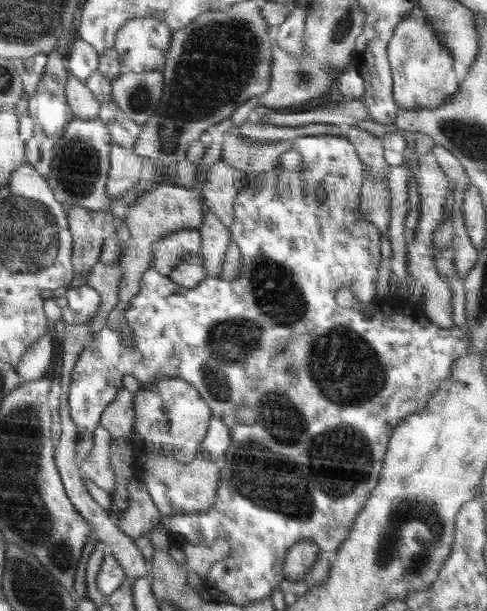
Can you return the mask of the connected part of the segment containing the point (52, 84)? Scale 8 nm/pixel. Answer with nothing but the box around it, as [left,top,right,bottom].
[25,51,74,177]

